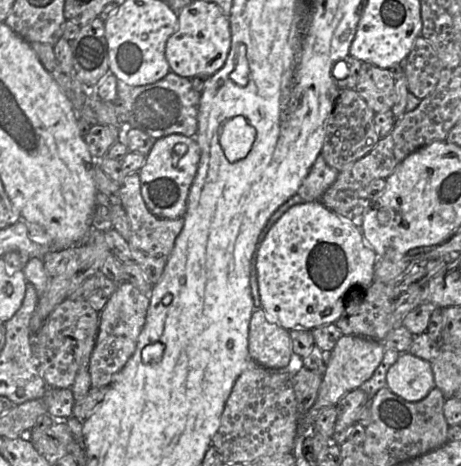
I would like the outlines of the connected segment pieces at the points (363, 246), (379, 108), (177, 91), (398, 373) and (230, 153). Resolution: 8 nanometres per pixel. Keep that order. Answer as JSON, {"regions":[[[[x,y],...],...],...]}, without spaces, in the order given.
{"regions":[[[[320,200],[293,205],[269,229],[257,259],[257,281],[261,308],[273,323],[287,331],[314,328],[335,323],[345,304],[360,295],[374,281],[376,253],[365,241],[360,229],[325,207]]],[[[362,63],[359,80],[354,88],[375,113],[392,110],[395,101],[395,80],[388,69]]],[[[170,71],[161,80],[143,86],[130,86],[117,79],[118,100],[122,100],[129,111],[132,128],[142,130],[154,139],[171,134],[195,137],[198,132],[198,114],[201,93],[193,88],[189,78]]],[[[408,352],[401,353],[387,371],[386,386],[405,401],[422,400],[435,387],[431,363]]],[[[243,116],[226,121],[220,134],[220,145],[231,163],[244,159],[256,140],[256,129]]]]}

